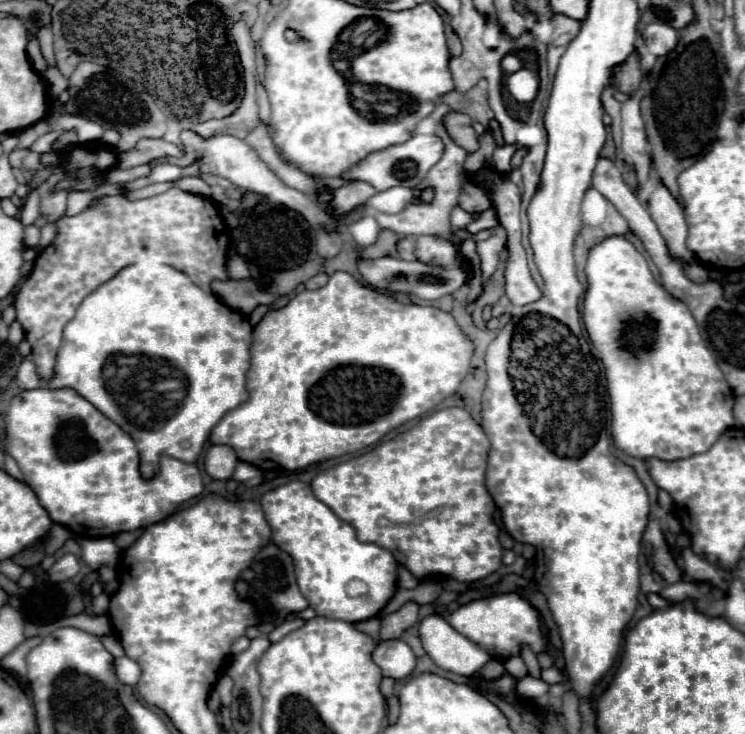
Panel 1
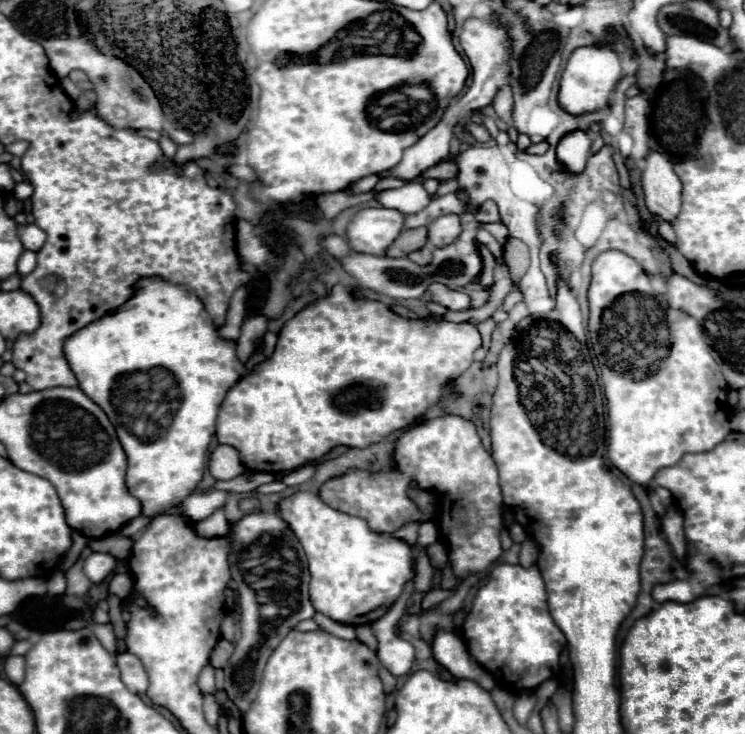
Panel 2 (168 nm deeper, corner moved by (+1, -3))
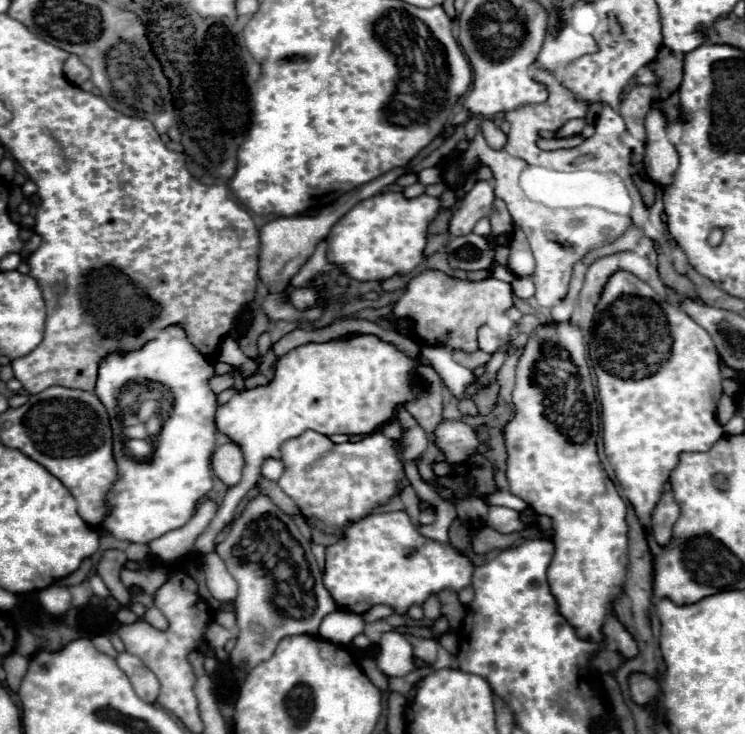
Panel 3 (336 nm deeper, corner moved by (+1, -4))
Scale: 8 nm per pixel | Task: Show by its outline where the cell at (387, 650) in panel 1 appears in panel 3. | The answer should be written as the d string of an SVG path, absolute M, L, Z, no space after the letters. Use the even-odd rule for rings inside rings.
M384 633L380 639L378 669L388 677L402 677L414 669L412 645L402 633Z

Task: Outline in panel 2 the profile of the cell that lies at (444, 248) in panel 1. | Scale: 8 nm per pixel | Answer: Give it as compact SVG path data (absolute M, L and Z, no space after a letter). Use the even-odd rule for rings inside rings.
M446 214L428 226L428 242L432 246L446 246L446 244L454 242L460 236L460 232L462 232L460 216L458 214Z

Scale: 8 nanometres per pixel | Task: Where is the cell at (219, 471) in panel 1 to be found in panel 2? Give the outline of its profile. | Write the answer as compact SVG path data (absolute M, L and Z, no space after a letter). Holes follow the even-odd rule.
M218 446L210 456L208 470L216 480L232 480L240 476L246 468L240 462L238 450L234 446Z

